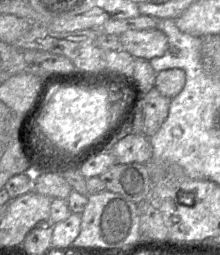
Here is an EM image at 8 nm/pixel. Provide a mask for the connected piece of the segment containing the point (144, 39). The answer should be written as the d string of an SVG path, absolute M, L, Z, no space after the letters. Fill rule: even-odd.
M158 29L129 30L121 34L119 40L123 50L134 58L142 58L147 61L163 56L168 50L167 37Z

